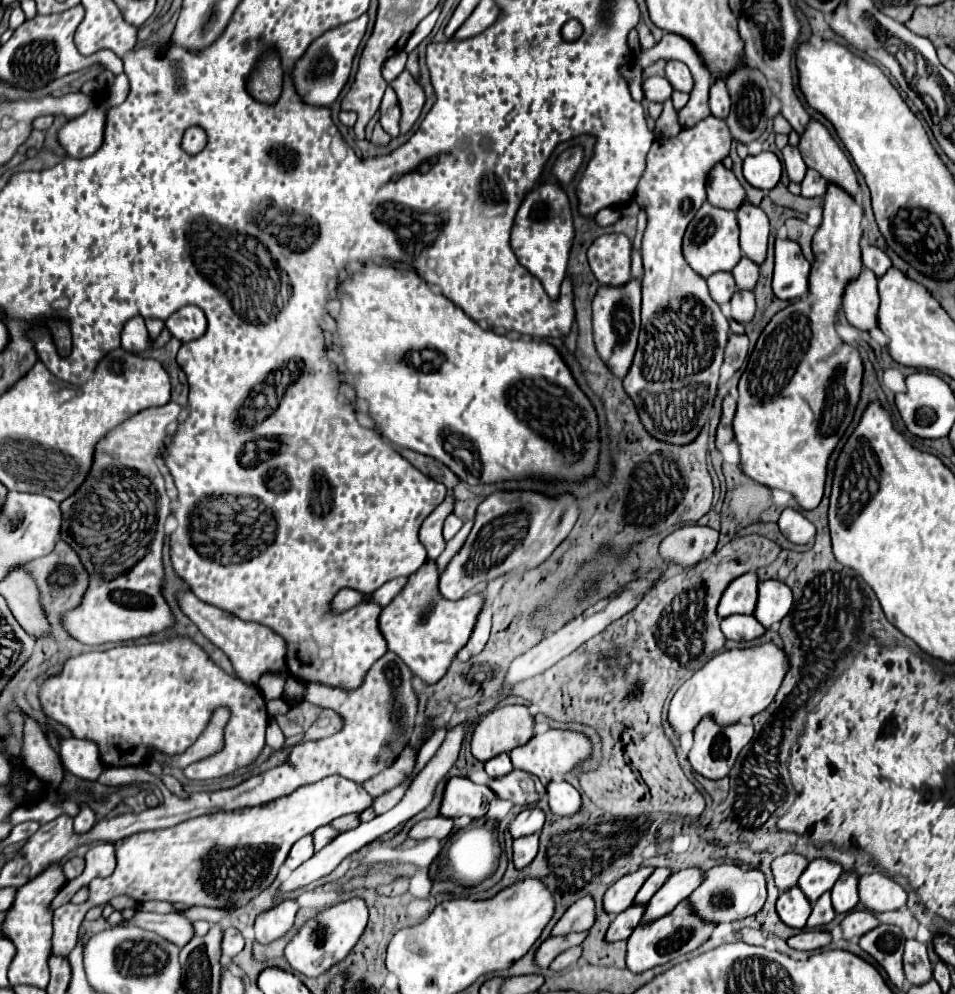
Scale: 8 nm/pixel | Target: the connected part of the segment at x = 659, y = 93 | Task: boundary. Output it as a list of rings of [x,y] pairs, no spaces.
[[[653,76],[653,78],[647,78],[647,80],[643,82],[643,92],[645,92],[647,100],[651,100],[651,102],[661,102],[661,104],[663,104],[665,100],[671,98],[673,88],[671,88],[671,84],[669,84],[663,76]]]

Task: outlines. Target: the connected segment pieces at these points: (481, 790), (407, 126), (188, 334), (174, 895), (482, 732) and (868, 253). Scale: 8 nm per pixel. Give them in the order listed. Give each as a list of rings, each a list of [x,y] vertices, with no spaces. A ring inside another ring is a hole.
[[[451,778],[445,786],[445,796],[441,804],[441,816],[459,818],[469,816],[473,820],[483,818],[497,794],[469,778]]]
[[[403,72],[395,82],[393,88],[397,92],[399,104],[401,104],[401,132],[411,130],[413,122],[419,118],[423,102],[425,102],[425,94],[423,88],[413,80],[413,76],[409,72]]]
[[[183,306],[179,312],[171,314],[165,322],[167,330],[179,342],[191,342],[205,334],[205,314],[197,306]]]
[[[329,776],[319,782],[307,784],[297,788],[293,794],[283,796],[281,800],[271,800],[257,808],[239,808],[231,812],[215,812],[215,814],[203,814],[191,820],[185,820],[171,828],[161,830],[149,830],[139,832],[133,836],[127,836],[123,840],[115,842],[117,850],[117,868],[107,878],[95,878],[91,880],[91,896],[85,904],[65,904],[53,912],[53,954],[55,956],[69,956],[71,950],[77,946],[77,934],[79,926],[83,922],[83,916],[89,908],[105,904],[113,900],[115,896],[129,896],[135,902],[147,902],[147,900],[165,900],[165,902],[181,902],[189,906],[209,906],[209,908],[223,908],[223,910],[237,910],[241,908],[243,900],[245,904],[271,886],[275,880],[279,868],[287,860],[287,854],[291,846],[313,832],[319,826],[329,824],[331,820],[351,814],[351,812],[363,812],[373,804],[373,798],[361,788],[361,784],[351,782],[341,776]]]
[[[513,704],[497,708],[477,724],[471,738],[473,756],[487,762],[497,754],[511,752],[511,748],[525,746],[535,734],[533,730],[535,718],[527,706]]]
[[[865,246],[861,252],[863,252],[863,266],[873,270],[877,276],[883,276],[883,272],[887,272],[887,268],[891,268],[891,260],[883,250],[879,250],[875,246]]]

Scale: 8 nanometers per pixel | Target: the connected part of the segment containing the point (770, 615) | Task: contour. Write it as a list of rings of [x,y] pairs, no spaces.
[[[765,580],[765,582],[759,582],[759,602],[753,616],[765,628],[771,628],[773,624],[781,622],[787,616],[787,612],[791,610],[791,604],[793,604],[793,594],[785,582]]]

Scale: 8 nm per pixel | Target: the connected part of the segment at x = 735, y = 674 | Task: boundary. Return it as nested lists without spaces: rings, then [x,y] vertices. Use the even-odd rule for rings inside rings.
[[[775,644],[719,652],[679,686],[669,704],[667,720],[675,734],[681,738],[685,734],[693,734],[693,730],[705,716],[711,716],[723,728],[737,724],[743,718],[753,718],[773,702],[785,674],[787,656]]]

